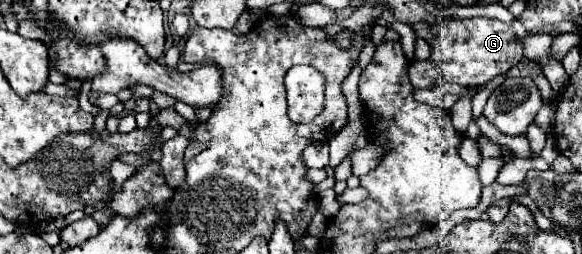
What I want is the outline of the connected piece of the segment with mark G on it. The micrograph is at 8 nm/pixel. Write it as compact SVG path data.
M484 17L453 19L444 31L436 33L432 57L440 63L444 81L478 87L518 65L522 61L522 45L508 23Z

